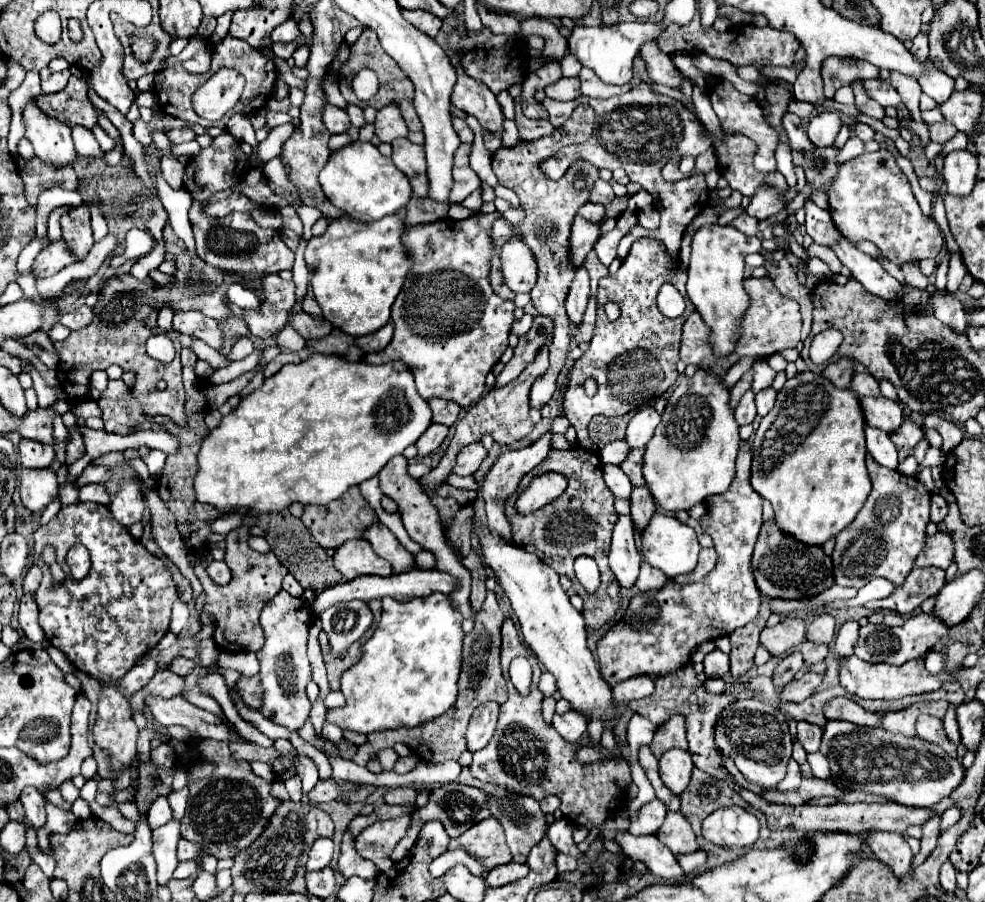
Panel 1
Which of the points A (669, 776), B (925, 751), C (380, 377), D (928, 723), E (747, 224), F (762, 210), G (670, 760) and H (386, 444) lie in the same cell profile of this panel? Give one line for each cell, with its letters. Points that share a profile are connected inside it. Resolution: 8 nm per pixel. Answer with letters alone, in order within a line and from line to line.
A G
B
C H
D
E
F

